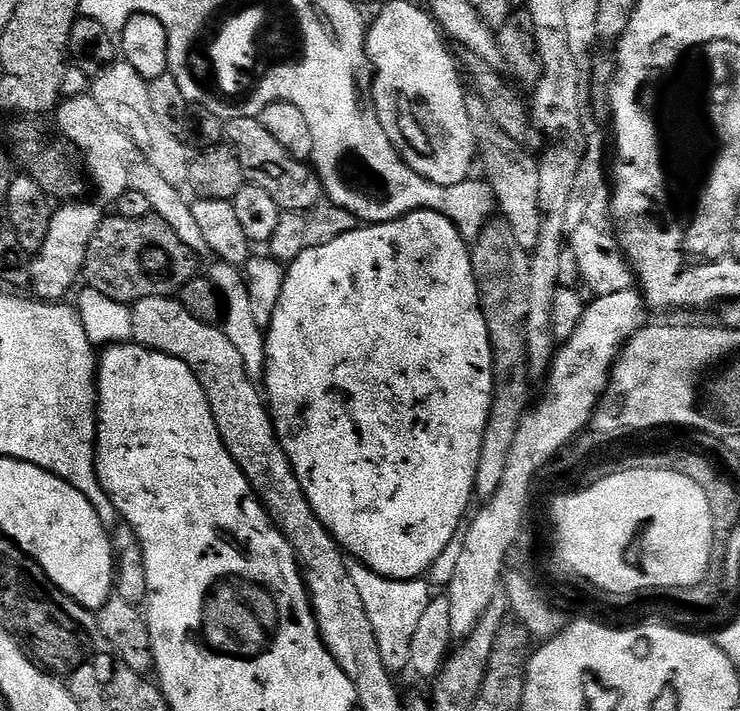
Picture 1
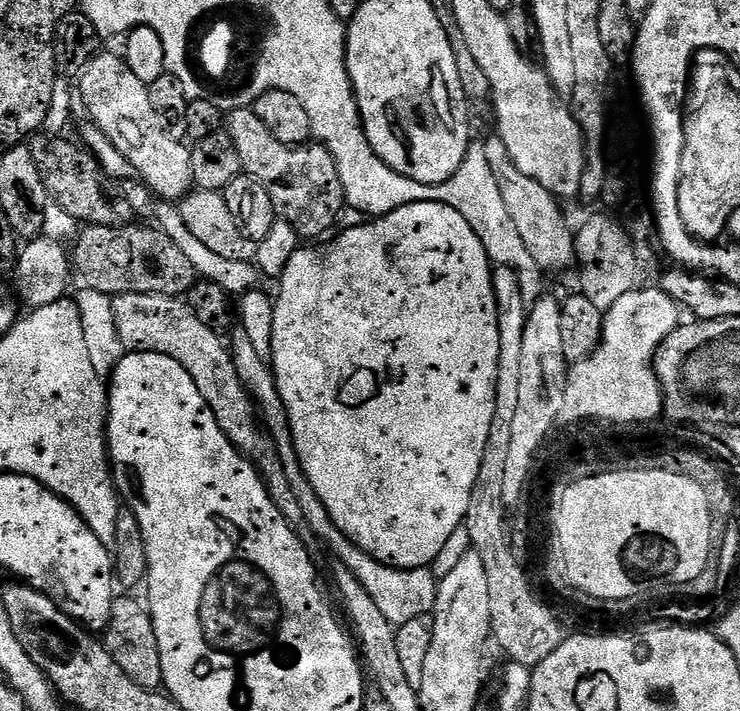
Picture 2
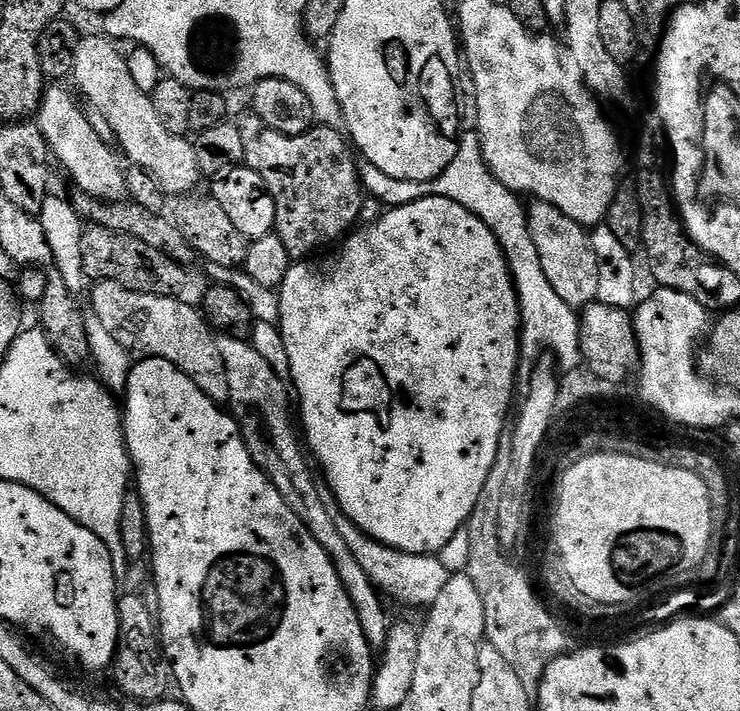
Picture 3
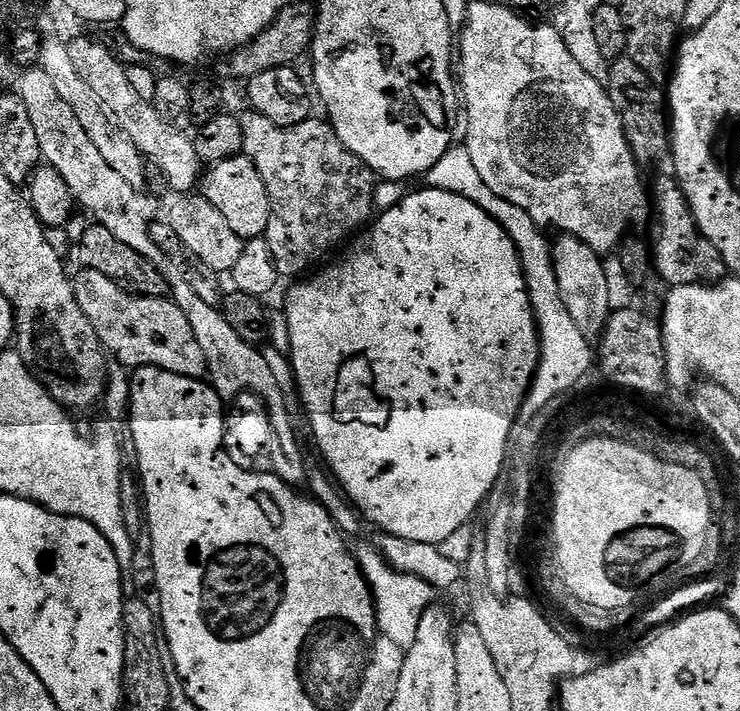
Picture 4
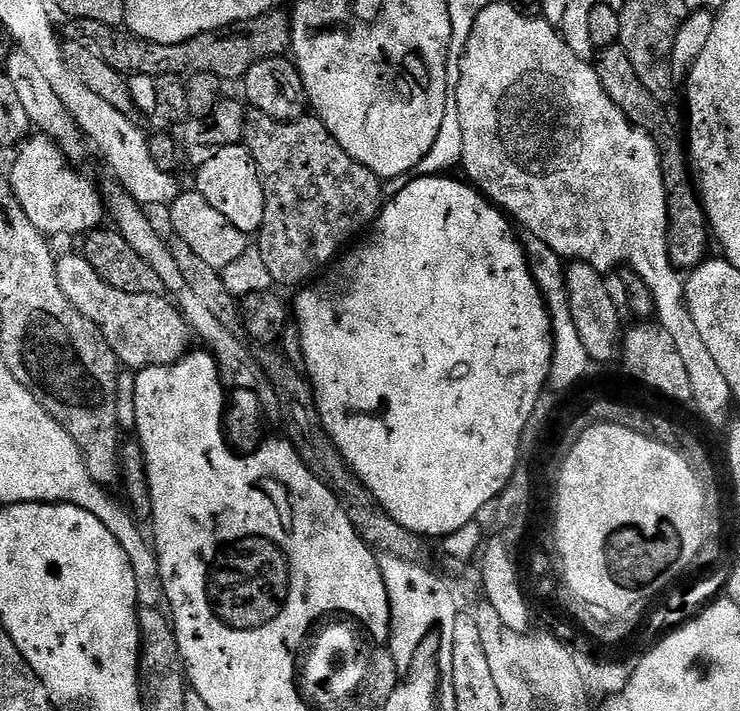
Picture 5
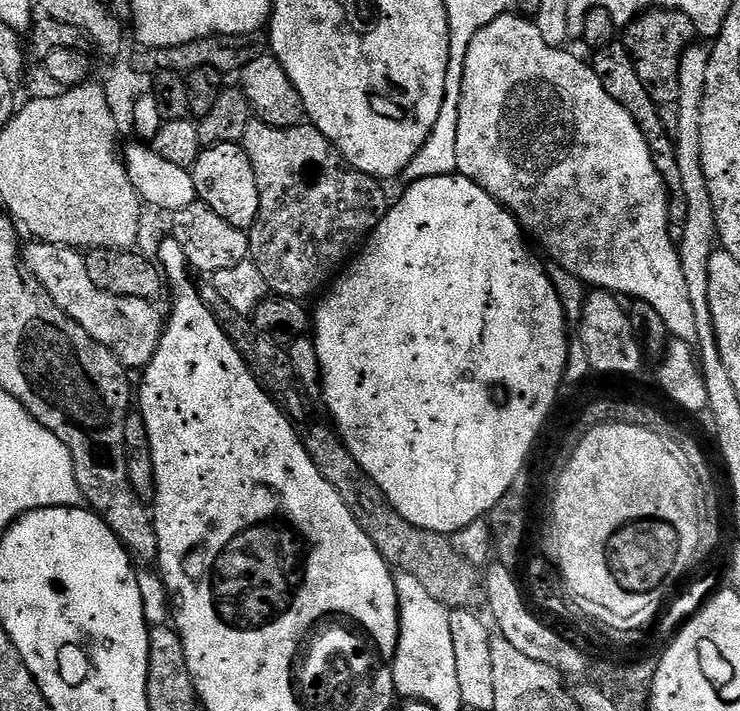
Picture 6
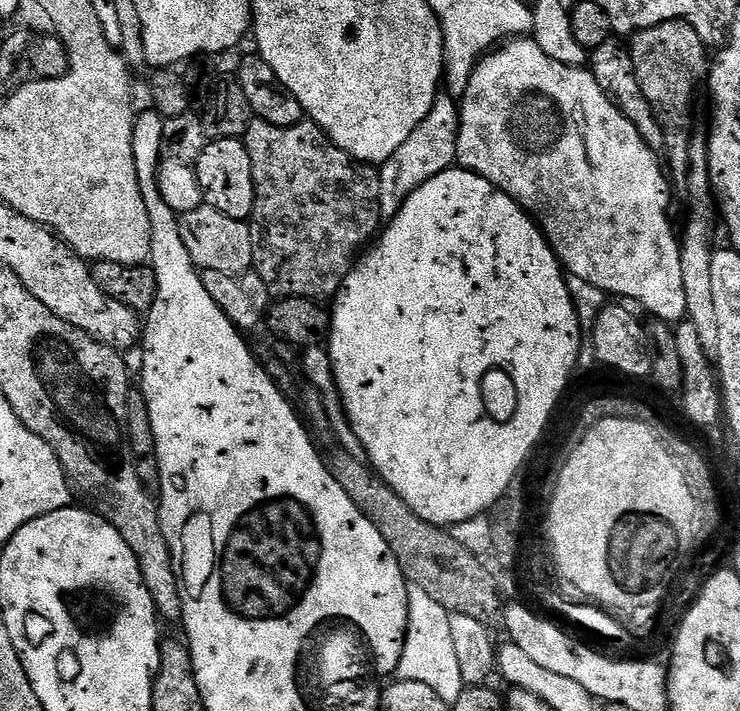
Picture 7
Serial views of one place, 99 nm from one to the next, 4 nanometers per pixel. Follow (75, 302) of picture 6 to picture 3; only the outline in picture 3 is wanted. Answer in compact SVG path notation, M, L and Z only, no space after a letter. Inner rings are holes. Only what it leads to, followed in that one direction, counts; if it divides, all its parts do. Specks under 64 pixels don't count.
M97 280L91 285L91 288L92 306L90 306L90 312L98 316L102 325L106 326L106 330L117 339L126 351L140 358L149 356L162 358L166 362L178 366L178 370L186 373L214 401L224 402L231 397L230 386L226 380L226 366L222 362L222 354L218 354L217 337L208 321L197 309L195 312L190 305L183 304L183 299L175 296L142 294L134 290L126 290L126 286L109 280Z

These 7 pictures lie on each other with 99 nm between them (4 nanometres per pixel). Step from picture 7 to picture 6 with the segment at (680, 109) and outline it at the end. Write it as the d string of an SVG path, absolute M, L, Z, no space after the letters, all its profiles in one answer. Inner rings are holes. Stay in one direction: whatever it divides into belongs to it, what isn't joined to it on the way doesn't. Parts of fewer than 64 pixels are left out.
M670 8L649 10L637 16L622 32L622 43L634 62L634 70L638 70L638 78L642 78L650 98L658 105L665 121L672 126L678 122L676 113L678 66L682 54L688 49L688 45L697 39L697 36L694 22L690 22L686 14L673 12Z

